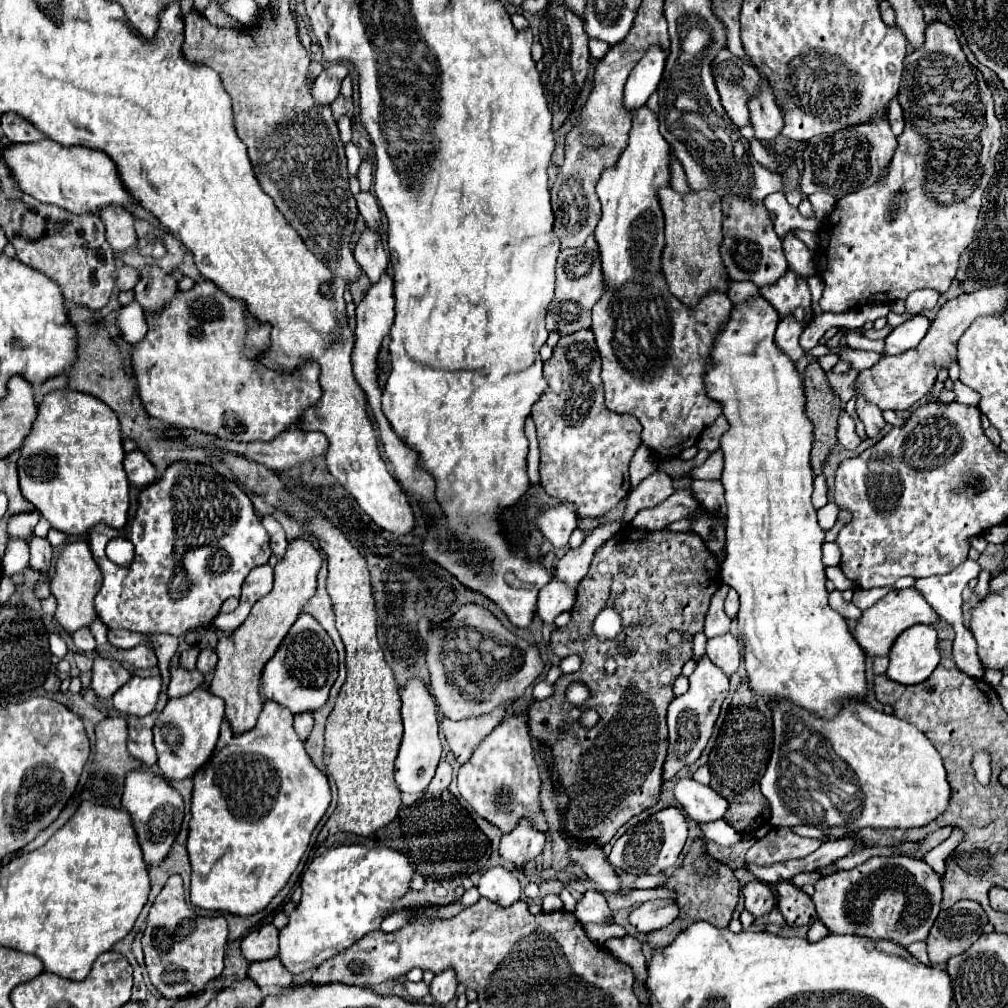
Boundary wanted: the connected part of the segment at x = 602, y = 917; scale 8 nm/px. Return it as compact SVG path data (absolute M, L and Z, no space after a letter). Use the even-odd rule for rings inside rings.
M595 890L585 892L585 896L577 902L575 916L579 918L581 924L613 920L613 912L609 910L609 906L605 902L605 896L599 894L599 892L595 892Z

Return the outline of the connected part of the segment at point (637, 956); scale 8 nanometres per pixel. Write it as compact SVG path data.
M625 936L625 938L609 938L605 942L607 950L621 962L629 964L635 972L635 978L641 978L645 982L647 976L647 964L645 964L645 956L641 950L641 942L633 936Z

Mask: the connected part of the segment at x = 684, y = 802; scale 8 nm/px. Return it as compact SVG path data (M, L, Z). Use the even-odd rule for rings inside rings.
M681 778L675 784L675 798L685 814L697 822L719 820L727 810L727 800L723 796L693 778Z

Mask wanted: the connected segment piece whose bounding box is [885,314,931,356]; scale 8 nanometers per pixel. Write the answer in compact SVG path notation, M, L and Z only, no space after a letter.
M917 314L911 320L907 320L905 324L897 326L885 338L885 354L895 356L895 354L903 354L903 352L915 348L921 342L921 338L927 334L929 326L931 326L931 322L921 314Z

